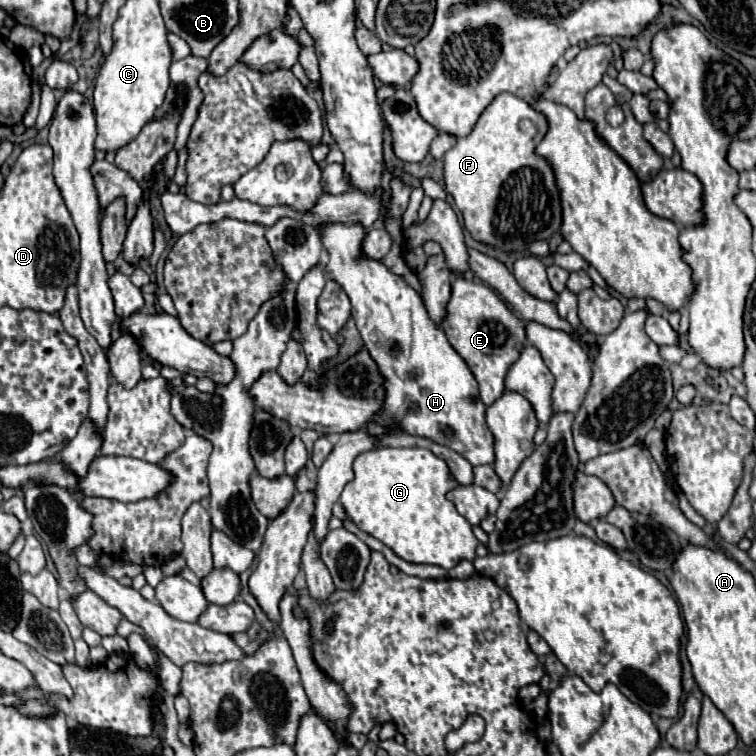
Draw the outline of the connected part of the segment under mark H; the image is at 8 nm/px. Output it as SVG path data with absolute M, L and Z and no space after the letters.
M330 224L320 228L320 232L324 248L330 254L326 276L336 280L348 294L364 346L386 378L386 402L376 420L382 424L398 424L404 432L448 446L462 454L472 466L492 464L494 440L484 420L486 406L480 402L478 382L462 356L454 352L444 332L430 320L420 294L384 264L360 254L360 244L366 234L364 226Z

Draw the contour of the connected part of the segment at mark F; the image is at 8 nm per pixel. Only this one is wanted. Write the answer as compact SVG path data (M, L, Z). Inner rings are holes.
M508 92L498 94L492 104L482 112L470 136L460 138L446 154L444 154L444 180L446 192L452 194L458 210L464 216L464 226L470 234L486 242L494 248L502 250L524 250L534 240L550 240L550 236L560 230L562 224L562 208L560 208L560 192L556 188L556 178L550 164L534 154L534 148L546 135L548 124L544 116L532 106Z

